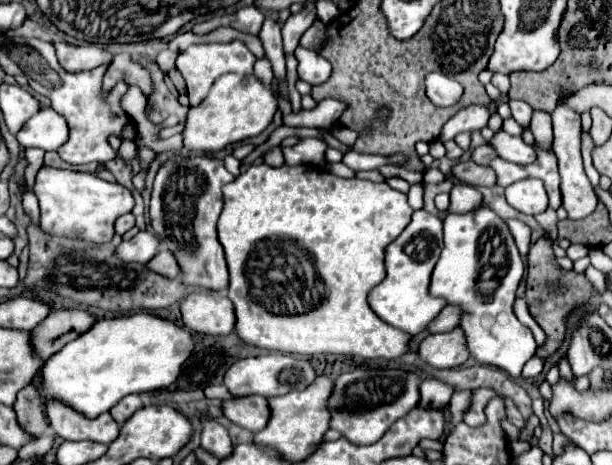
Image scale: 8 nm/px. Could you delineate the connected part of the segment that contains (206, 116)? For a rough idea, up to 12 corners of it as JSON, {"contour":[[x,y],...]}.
{"contour":[[224,74],[188,110],[184,146],[258,136],[278,100],[254,74]]}

